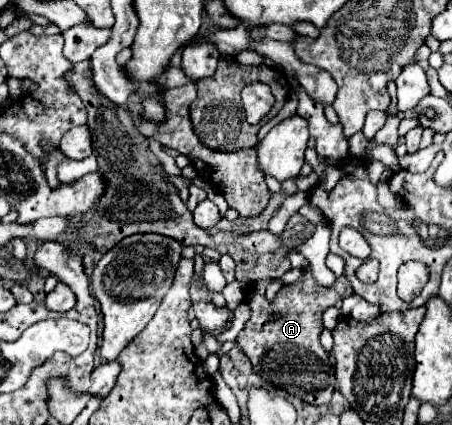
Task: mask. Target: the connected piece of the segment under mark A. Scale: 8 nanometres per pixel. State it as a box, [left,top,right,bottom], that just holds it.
[237,269,353,405]

